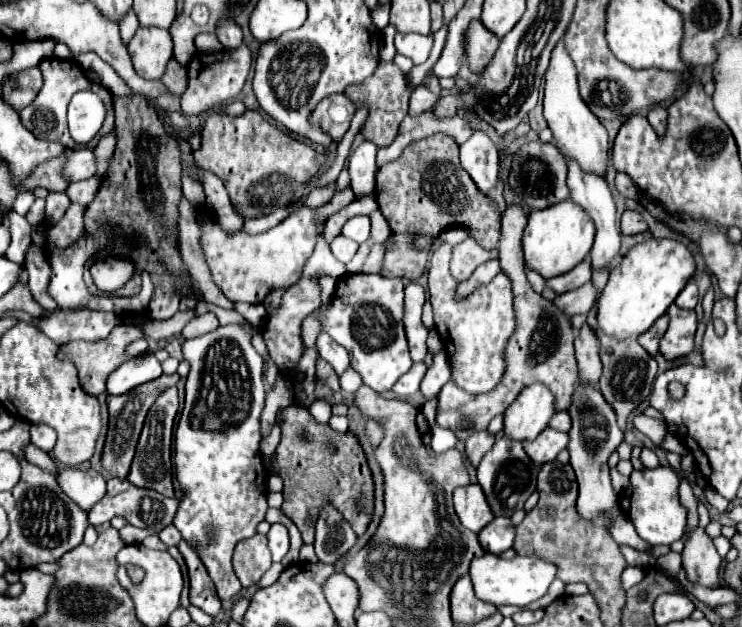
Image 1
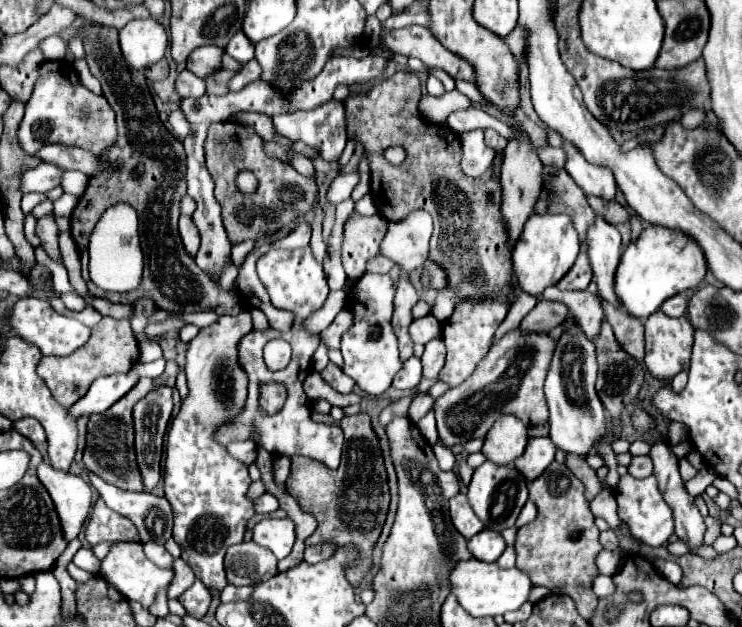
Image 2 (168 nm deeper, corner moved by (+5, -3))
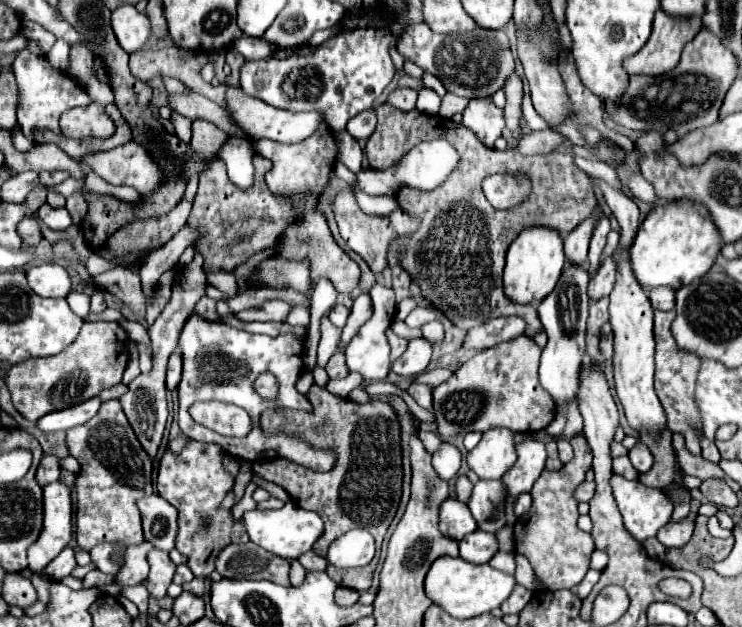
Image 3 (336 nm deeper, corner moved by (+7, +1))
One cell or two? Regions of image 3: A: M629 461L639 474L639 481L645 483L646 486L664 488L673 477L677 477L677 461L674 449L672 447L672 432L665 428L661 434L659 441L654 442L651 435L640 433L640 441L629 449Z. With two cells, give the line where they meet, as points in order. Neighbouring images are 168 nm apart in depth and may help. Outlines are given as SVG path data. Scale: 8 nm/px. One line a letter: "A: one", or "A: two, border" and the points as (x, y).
A: two, border (640, 441), (650, 450), (654, 461), (647, 472), (639, 475)

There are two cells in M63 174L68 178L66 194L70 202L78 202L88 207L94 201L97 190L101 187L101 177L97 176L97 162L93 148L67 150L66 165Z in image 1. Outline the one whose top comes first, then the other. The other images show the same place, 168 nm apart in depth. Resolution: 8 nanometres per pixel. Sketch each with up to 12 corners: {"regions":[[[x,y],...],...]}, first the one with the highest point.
{"regions":[[[93,148],[67,150],[68,182],[97,176]],[[100,176],[69,182],[70,202],[88,207],[101,187]]]}

